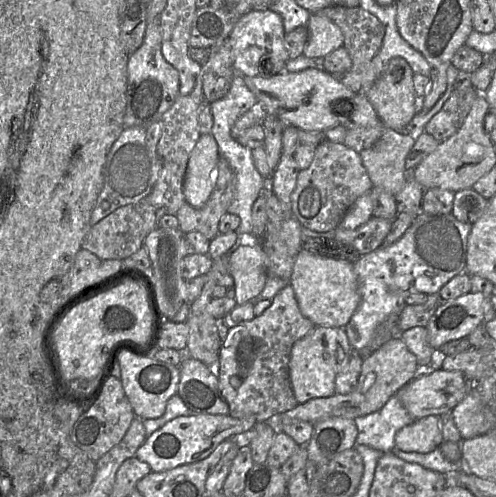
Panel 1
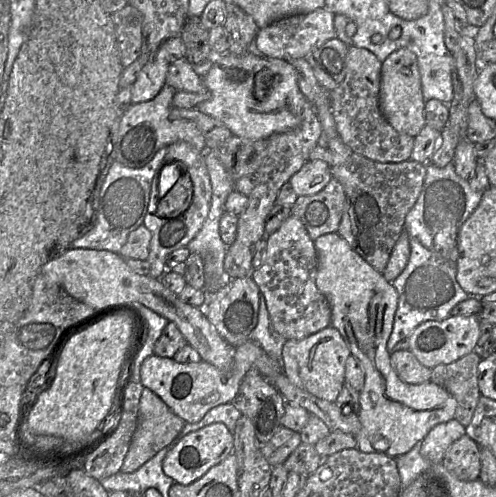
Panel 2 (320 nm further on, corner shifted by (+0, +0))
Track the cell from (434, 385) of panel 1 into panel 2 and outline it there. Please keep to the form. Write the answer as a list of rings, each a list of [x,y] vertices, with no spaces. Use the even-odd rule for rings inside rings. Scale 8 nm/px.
[[[337,232],[318,237],[314,244],[317,253],[316,286],[331,307],[331,326],[340,332],[351,354],[361,361],[365,371],[358,416],[361,429],[355,435],[357,448],[365,453],[377,452],[393,458],[404,455],[420,443],[436,425],[455,418],[457,401],[447,390],[431,380],[421,384],[404,382],[392,366],[387,341],[393,329],[398,306],[399,295],[395,287],[354,251]]]

